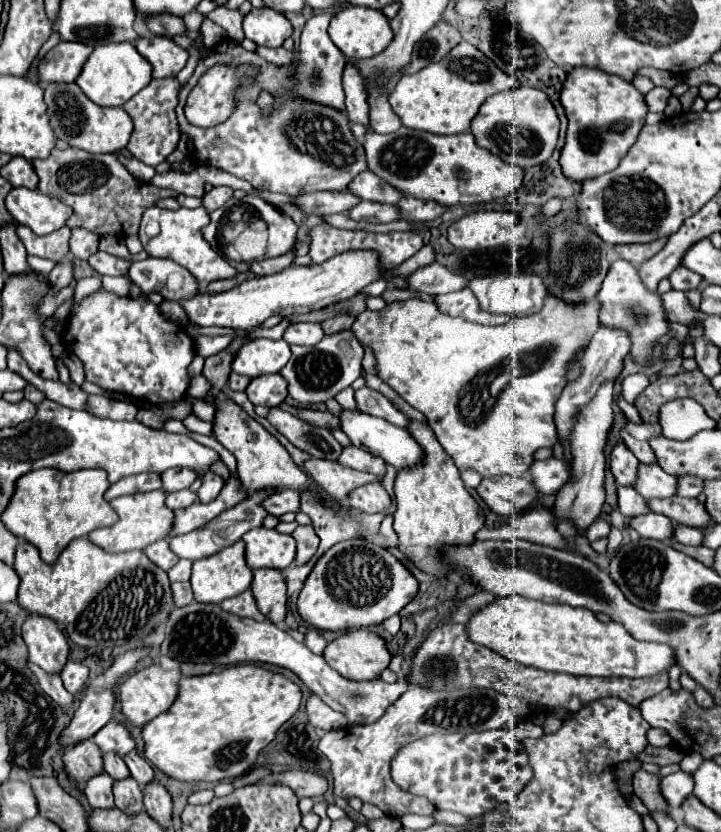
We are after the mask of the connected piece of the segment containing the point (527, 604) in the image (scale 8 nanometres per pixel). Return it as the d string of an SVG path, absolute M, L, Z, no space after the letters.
M524 596L494 598L470 616L466 634L472 642L522 666L576 676L646 678L666 670L674 662L670 646L634 640L622 624L612 620L600 622L588 608L548 604Z

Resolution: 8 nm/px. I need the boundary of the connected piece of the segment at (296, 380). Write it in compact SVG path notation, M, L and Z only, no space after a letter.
M350 330L324 336L316 346L290 346L290 348L292 358L282 368L280 374L288 380L290 396L302 404L314 404L334 398L340 390L348 388L362 374L364 348L360 348L360 342L354 338Z

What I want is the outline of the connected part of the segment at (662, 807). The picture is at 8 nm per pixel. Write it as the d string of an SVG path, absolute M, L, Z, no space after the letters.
M638 770L632 778L632 784L634 784L634 794L642 802L646 802L646 808L650 812L654 812L654 810L668 812L668 804L660 796L660 778L656 774L648 774L644 770Z

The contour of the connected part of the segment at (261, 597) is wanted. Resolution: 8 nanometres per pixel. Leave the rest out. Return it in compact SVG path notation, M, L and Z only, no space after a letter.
M272 568L254 570L252 592L254 592L260 612L268 616L270 622L280 626L286 616L286 600L288 600L286 582L282 578L282 572L272 570Z

